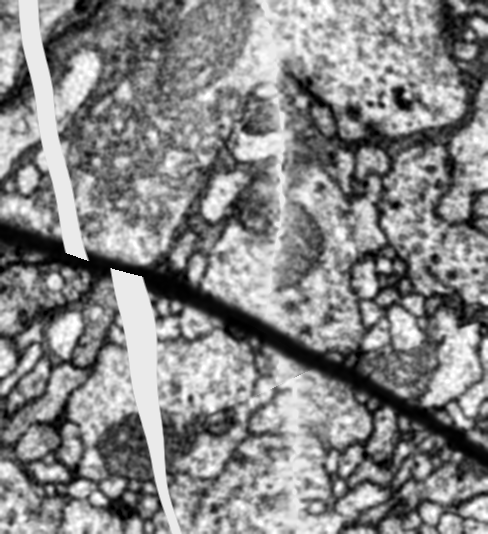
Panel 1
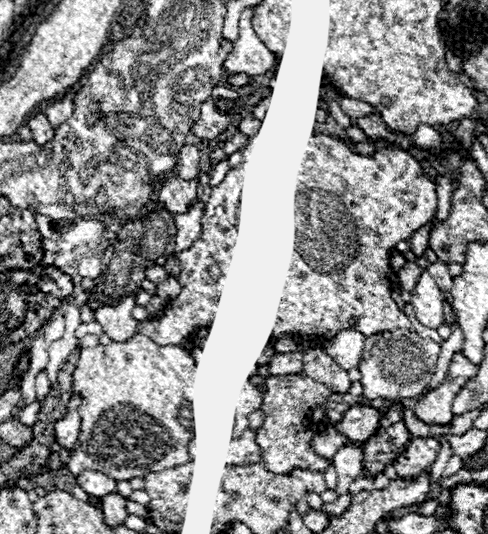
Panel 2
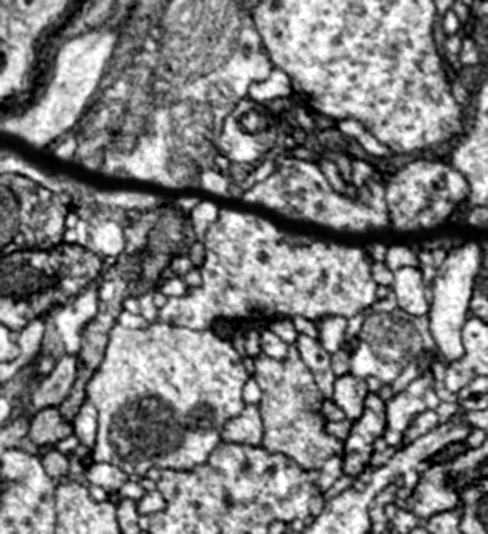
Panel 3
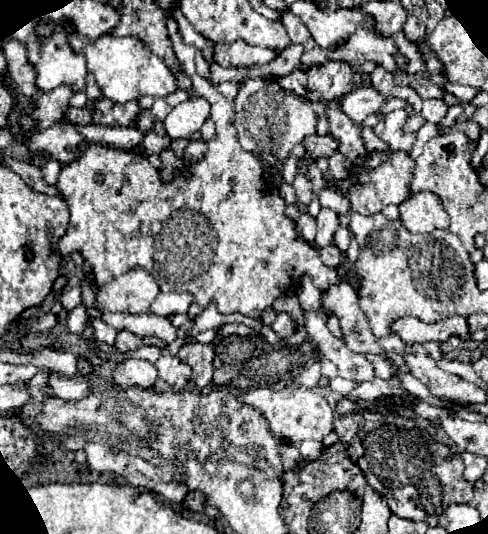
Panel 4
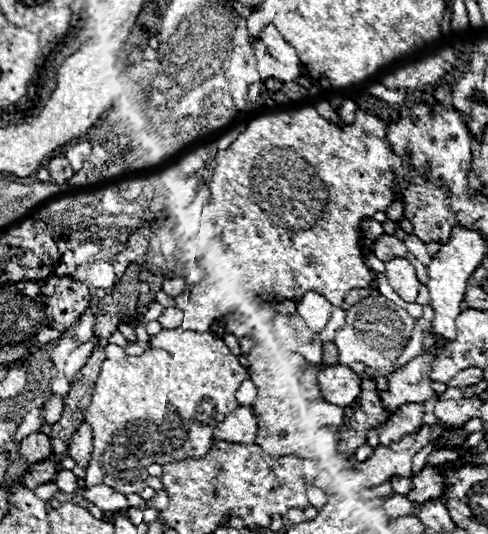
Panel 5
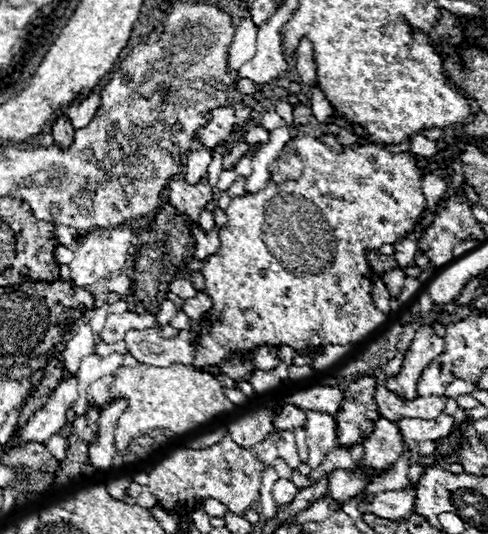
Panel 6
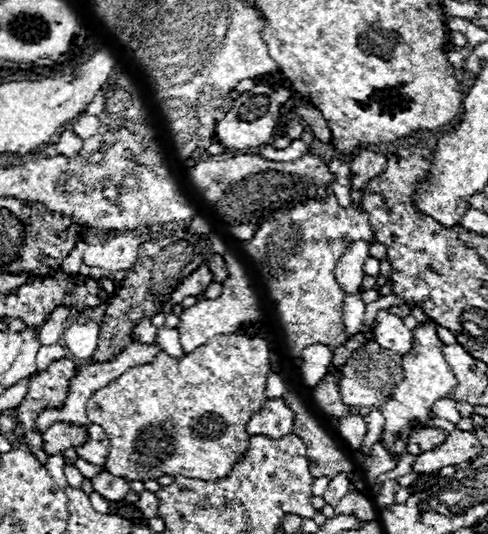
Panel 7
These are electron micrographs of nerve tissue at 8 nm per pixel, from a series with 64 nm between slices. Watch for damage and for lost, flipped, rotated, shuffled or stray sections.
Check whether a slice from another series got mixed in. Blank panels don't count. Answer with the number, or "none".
none

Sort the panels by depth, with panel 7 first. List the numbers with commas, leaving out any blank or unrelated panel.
7, 1, 3, 5, 2, 6, 4

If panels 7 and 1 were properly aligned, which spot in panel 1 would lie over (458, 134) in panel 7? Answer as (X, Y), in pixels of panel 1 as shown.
(468, 133)

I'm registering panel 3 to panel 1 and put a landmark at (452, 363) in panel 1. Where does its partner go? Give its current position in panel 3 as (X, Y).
(438, 345)

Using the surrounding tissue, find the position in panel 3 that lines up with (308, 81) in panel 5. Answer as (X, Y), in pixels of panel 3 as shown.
(297, 100)

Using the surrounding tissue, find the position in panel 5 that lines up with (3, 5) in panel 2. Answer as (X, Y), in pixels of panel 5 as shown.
(25, 38)

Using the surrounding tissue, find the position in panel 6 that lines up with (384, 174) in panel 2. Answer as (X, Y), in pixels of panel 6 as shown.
(369, 178)

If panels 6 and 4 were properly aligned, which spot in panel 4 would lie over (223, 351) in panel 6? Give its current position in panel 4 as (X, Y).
(317, 266)

